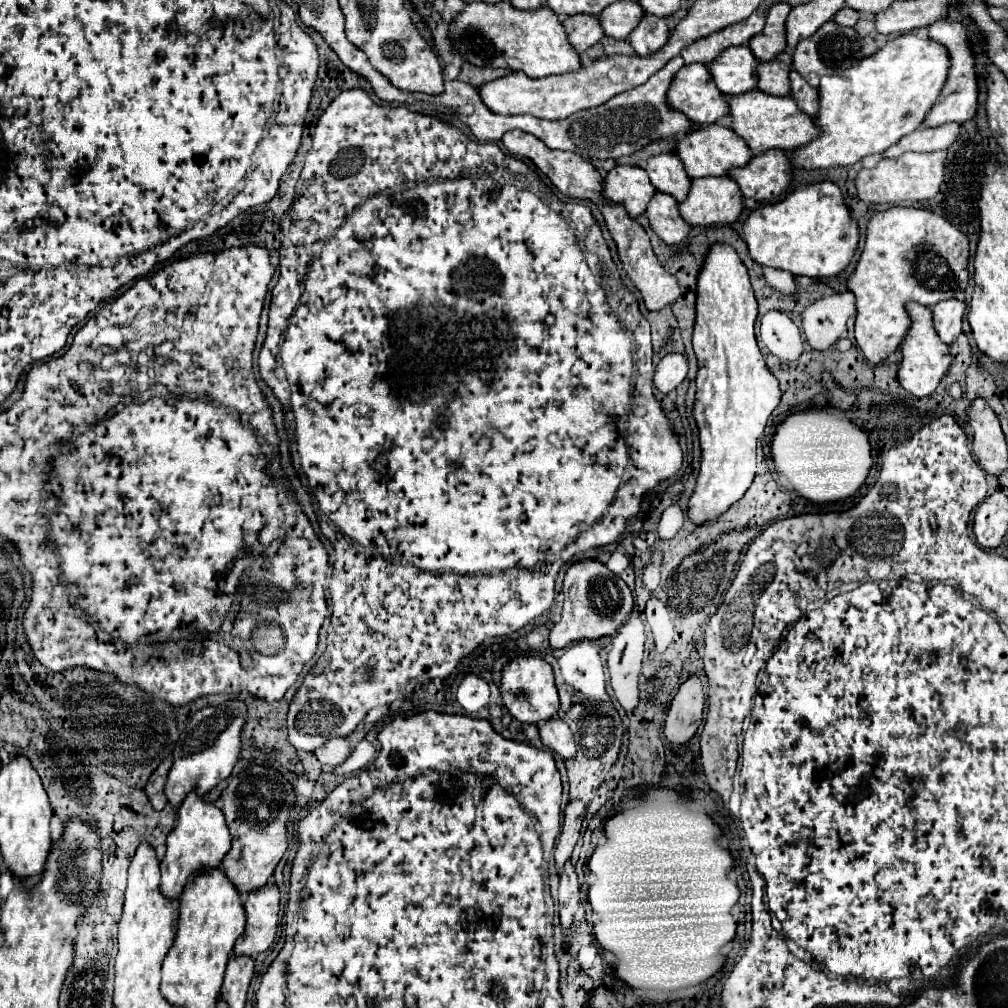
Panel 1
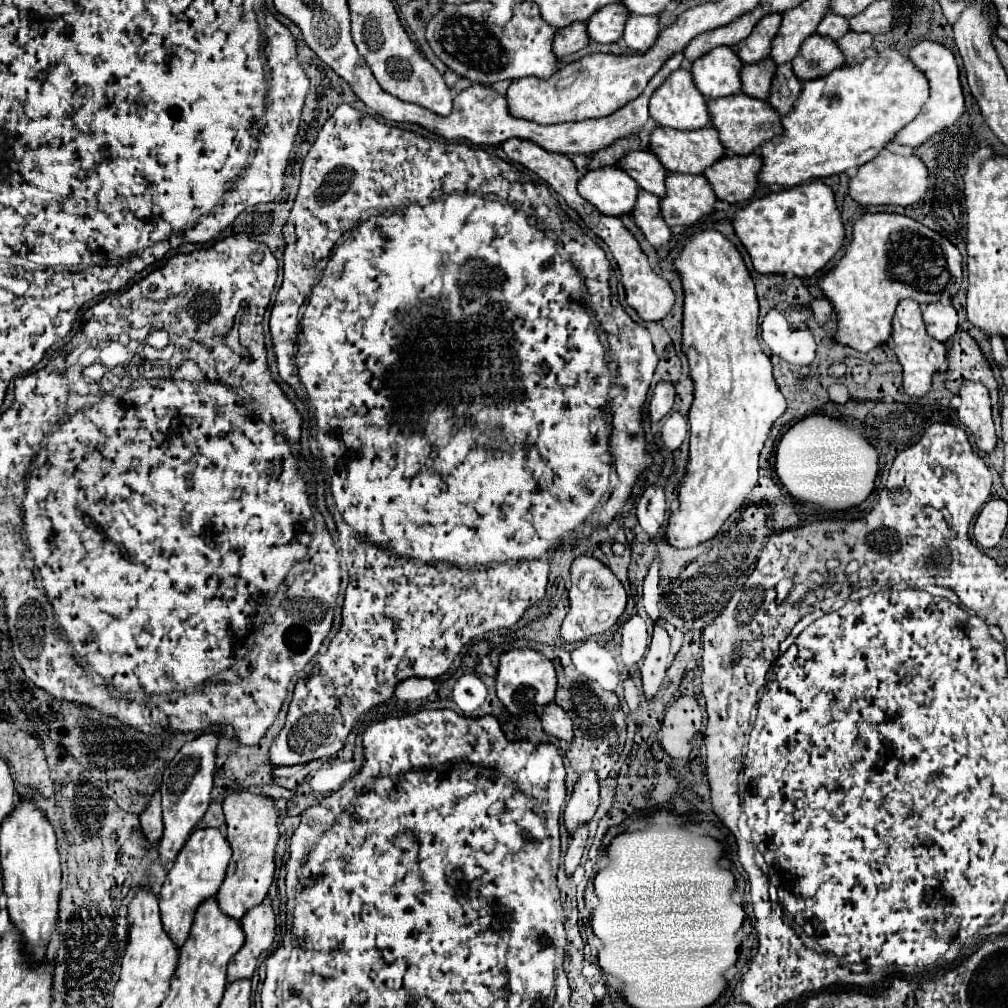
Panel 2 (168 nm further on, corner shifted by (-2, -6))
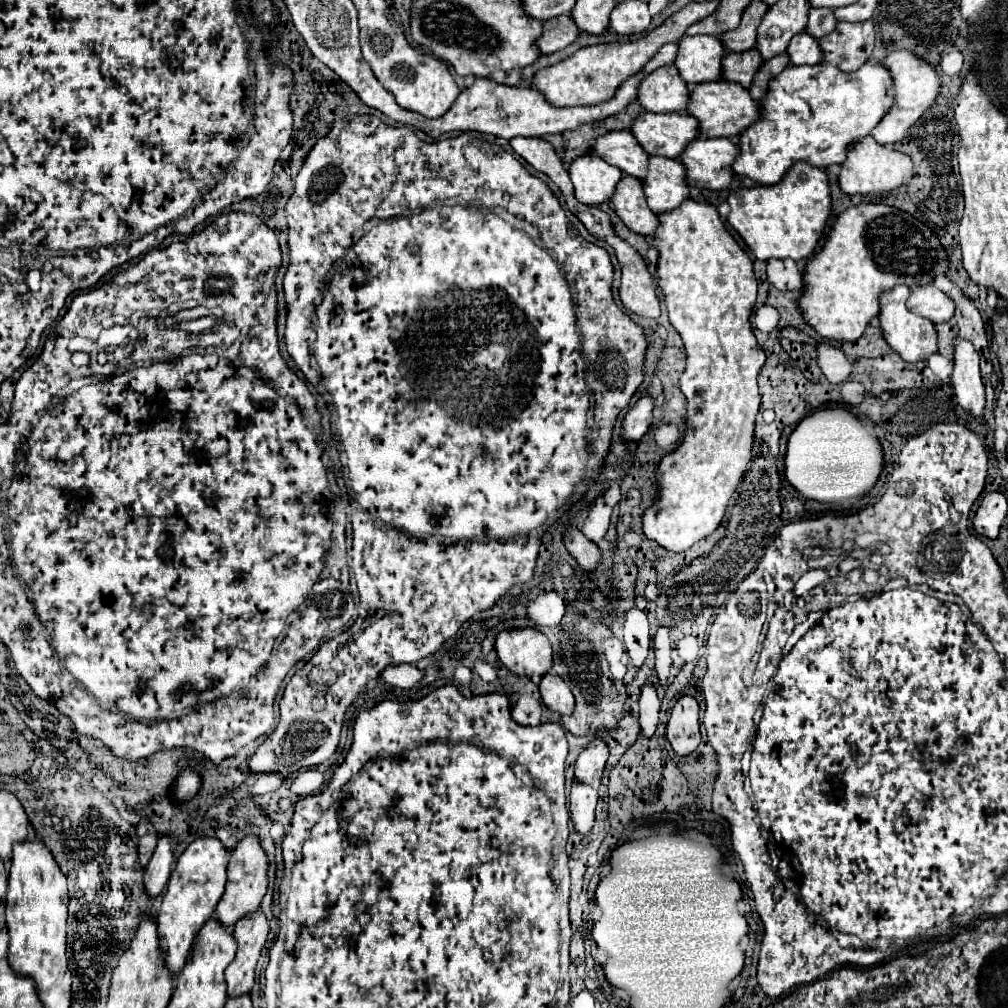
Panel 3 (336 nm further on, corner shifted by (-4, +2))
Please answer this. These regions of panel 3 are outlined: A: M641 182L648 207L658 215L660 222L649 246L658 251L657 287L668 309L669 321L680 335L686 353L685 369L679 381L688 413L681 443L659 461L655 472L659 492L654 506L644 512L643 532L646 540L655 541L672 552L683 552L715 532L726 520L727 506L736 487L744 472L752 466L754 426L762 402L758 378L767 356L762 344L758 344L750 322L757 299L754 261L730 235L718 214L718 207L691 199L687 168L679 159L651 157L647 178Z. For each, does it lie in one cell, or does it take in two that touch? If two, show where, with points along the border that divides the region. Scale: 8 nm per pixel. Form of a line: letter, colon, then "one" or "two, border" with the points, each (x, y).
A: two, border (691, 199), (687, 199), (670, 212), (663, 212), (658, 215)

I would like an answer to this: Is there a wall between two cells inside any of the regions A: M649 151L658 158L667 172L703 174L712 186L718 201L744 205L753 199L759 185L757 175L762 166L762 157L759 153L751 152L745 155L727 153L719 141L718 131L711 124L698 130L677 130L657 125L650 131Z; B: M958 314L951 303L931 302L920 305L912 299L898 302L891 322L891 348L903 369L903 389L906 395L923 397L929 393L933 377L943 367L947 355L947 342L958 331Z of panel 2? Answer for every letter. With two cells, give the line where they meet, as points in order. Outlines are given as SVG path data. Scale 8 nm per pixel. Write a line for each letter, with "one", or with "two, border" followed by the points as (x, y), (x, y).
A: two, border (727, 153), (714, 163), (703, 173)
B: two, border (922, 306), (921, 317), (926, 331), (932, 337), (945, 344)

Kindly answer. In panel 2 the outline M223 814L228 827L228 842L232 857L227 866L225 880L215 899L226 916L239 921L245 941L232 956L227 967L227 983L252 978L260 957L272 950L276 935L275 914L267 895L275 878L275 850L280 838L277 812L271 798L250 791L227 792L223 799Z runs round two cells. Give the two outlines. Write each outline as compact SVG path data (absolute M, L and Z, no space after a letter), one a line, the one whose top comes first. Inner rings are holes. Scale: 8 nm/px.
M250 791L227 792L223 799L223 814L228 827L228 842L232 857L227 866L225 880L215 899L226 916L241 920L246 912L268 899L270 885L275 878L275 850L280 838L277 812L271 798Z
M269 901L254 907L239 920L245 941L227 967L227 983L252 978L260 957L272 950L276 935L275 914Z

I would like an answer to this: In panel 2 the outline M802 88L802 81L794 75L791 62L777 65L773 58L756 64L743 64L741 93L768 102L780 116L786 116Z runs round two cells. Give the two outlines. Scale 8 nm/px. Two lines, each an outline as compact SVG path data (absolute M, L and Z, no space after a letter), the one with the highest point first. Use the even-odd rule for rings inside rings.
M764 58L756 64L743 64L741 69L741 93L751 98L766 101L769 97L777 63L773 58Z
M791 62L777 65L766 102L781 117L786 116L792 110L801 88L802 81L794 75Z

